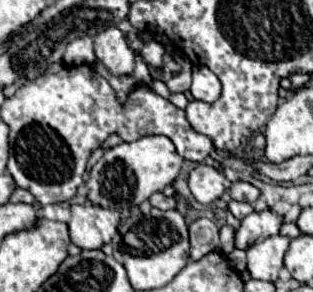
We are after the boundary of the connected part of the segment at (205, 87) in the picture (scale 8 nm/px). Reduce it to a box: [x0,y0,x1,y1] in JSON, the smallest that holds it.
[190,66,222,102]

